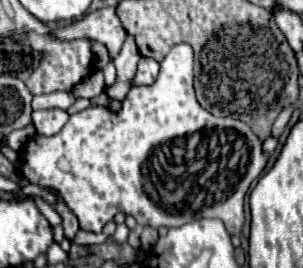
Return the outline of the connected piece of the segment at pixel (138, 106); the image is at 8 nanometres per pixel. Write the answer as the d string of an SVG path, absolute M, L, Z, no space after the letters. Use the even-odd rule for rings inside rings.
M180 43L176 47L172 47L172 51L164 57L164 61L160 63L160 73L156 77L156 81L152 85L136 85L128 91L128 95L122 99L120 103L120 111L112 111L110 107L102 107L102 105L90 105L88 109L80 111L80 113L74 113L70 115L70 121L62 127L60 133L52 135L52 137L44 137L44 135L32 135L24 147L20 149L20 159L18 159L18 175L22 179L26 179L28 183L36 183L36 185L42 185L42 187L52 187L60 193L60 197L66 201L66 205L72 209L72 213L78 217L78 223L80 223L80 229L84 231L94 231L94 233L100 233L102 227L114 219L114 215L118 211L126 213L126 215L132 215L140 225L148 225L148 227L154 227L158 229L160 225L162 227L180 227L184 223L190 223L190 221L196 221L196 219L204 219L204 217L218 217L230 235L238 235L242 231L242 225L244 225L244 195L248 191L248 187L260 177L260 173L264 171L266 167L266 153L262 153L262 141L256 139L256 135L252 133L252 129L242 123L240 119L234 119L234 117L228 117L228 119L222 119L222 117L214 117L212 113L208 113L198 101L196 101L196 95L194 95L194 55L192 55L192 47L188 47L186 43Z

